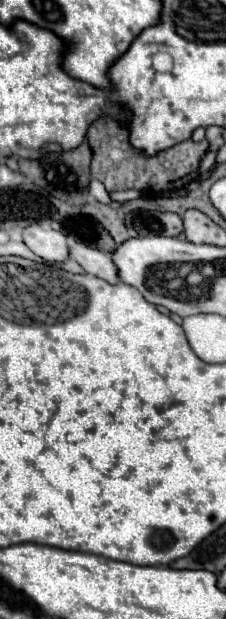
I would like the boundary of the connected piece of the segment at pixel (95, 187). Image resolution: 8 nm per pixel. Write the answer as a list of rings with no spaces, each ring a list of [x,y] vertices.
[[[96,178],[90,180],[88,192],[90,192],[98,202],[102,202],[102,204],[108,204],[108,202],[110,202],[110,196],[108,196],[108,192],[104,190],[104,184],[100,184],[100,180],[96,180]]]

